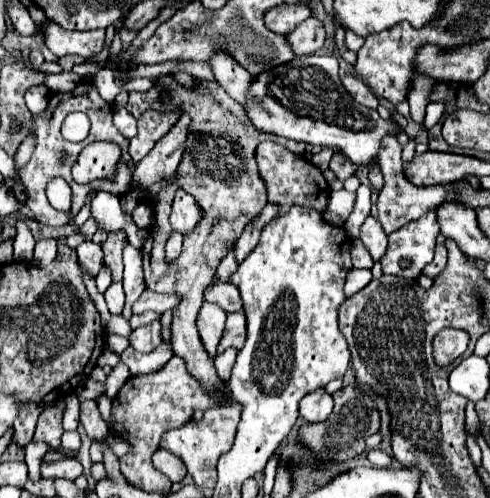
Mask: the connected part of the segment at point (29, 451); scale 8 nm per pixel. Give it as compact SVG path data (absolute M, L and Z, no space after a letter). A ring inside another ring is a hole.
M30 440L26 444L26 464L28 464L28 477L33 482L37 482L42 479L40 476L40 464L42 464L42 458L48 454L48 452L64 452L66 456L74 456L72 450L66 450L66 448L50 448L46 446L46 442L36 442L36 440Z

